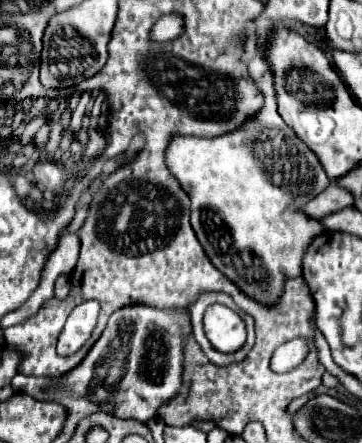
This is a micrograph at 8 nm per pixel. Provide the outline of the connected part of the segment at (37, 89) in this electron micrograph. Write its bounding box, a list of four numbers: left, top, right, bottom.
[16,60,47,100]

